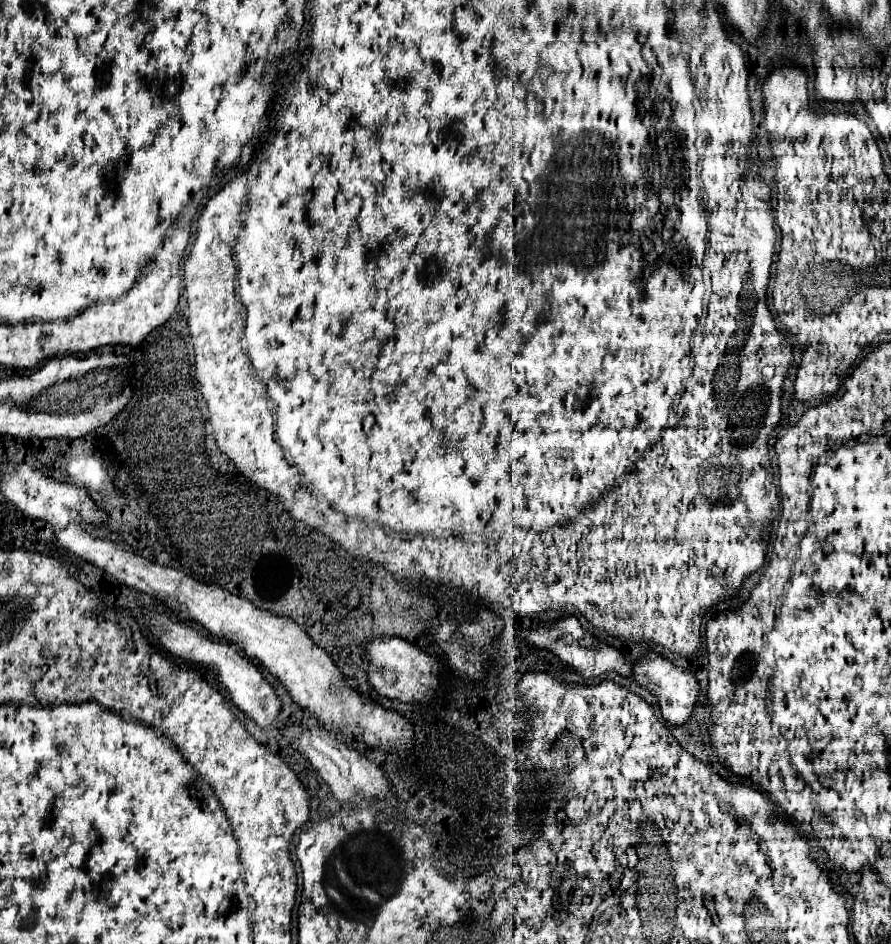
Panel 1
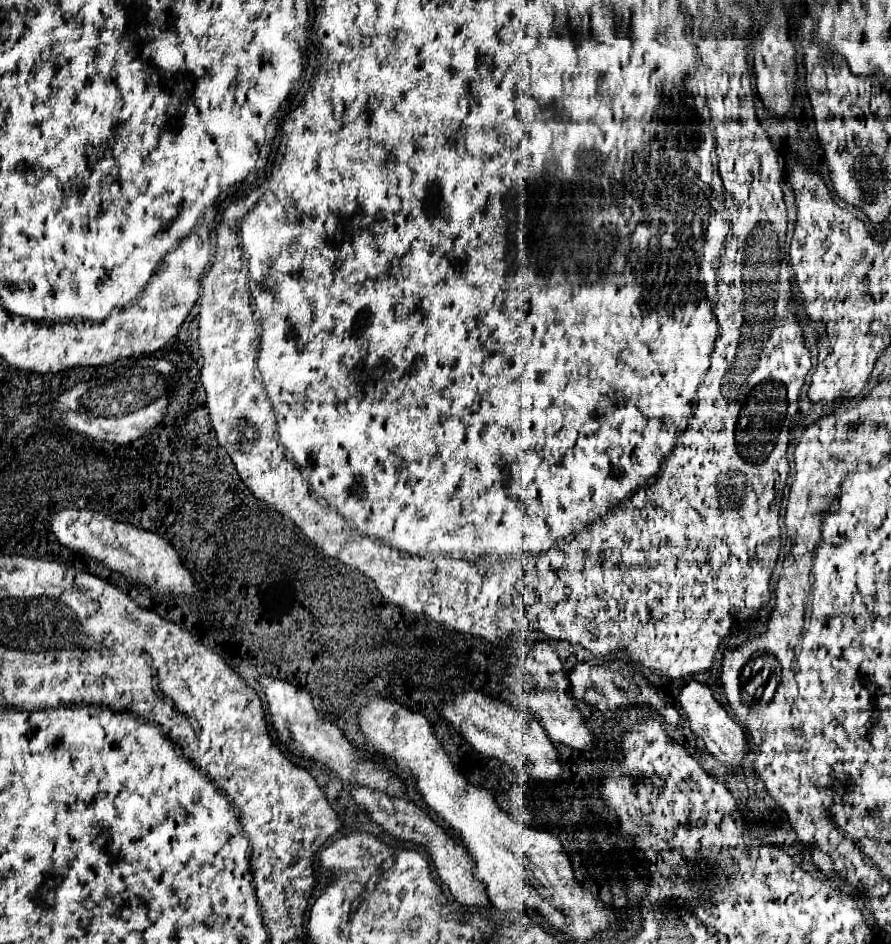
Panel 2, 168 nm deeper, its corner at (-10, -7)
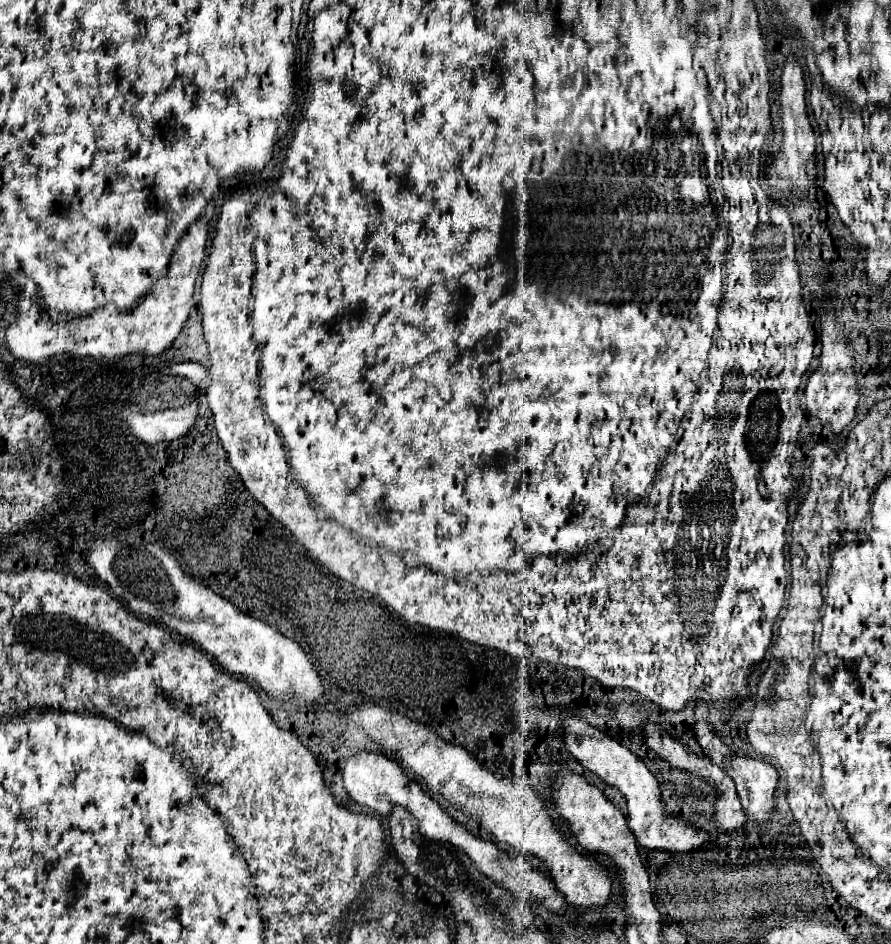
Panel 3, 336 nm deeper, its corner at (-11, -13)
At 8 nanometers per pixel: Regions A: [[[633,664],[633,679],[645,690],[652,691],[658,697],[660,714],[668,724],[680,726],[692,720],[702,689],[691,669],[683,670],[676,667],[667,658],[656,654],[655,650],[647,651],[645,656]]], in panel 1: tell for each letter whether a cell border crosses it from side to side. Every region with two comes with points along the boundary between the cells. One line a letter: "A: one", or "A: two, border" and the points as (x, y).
A: one

